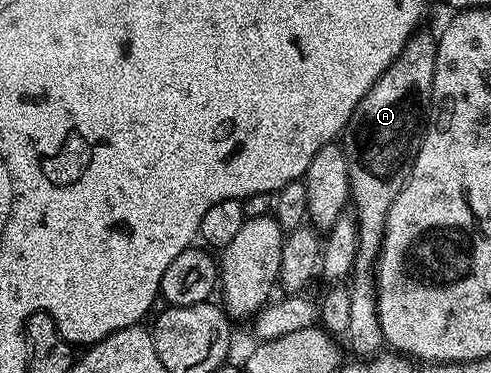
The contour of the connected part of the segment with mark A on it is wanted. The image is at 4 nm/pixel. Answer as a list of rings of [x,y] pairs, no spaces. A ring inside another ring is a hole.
[[[426,29],[419,30],[406,42],[406,48],[400,57],[374,82],[368,93],[356,105],[350,122],[340,139],[340,145],[346,150],[348,173],[350,174],[350,197],[352,211],[358,221],[358,256],[354,259],[352,280],[354,287],[349,288],[352,297],[350,321],[344,336],[344,343],[350,346],[351,356],[373,357],[383,350],[384,340],[380,321],[378,320],[378,289],[376,286],[376,260],[382,246],[382,237],[386,233],[388,209],[392,209],[392,201],[404,189],[408,177],[412,173],[412,165],[416,161],[416,153],[420,153],[422,136],[426,130],[426,117],[430,109],[432,81],[436,73],[436,49],[438,40]]]

